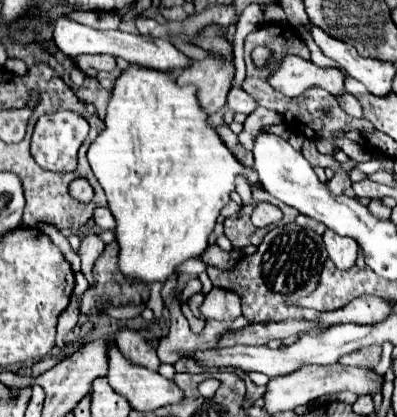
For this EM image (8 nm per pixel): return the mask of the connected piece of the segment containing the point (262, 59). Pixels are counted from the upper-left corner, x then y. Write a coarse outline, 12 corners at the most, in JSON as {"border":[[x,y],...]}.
{"border":[[257,46],[252,52],[256,67],[262,68],[270,60],[270,50]]}

